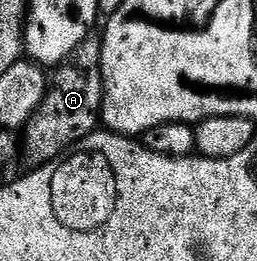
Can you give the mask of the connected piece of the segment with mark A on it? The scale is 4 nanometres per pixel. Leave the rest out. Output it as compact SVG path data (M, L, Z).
M89 39L82 42L65 59L64 64L51 74L40 109L34 111L22 130L22 157L24 153L28 167L47 165L49 161L63 158L73 145L86 140L91 133L101 128L104 107L101 63L100 41Z

